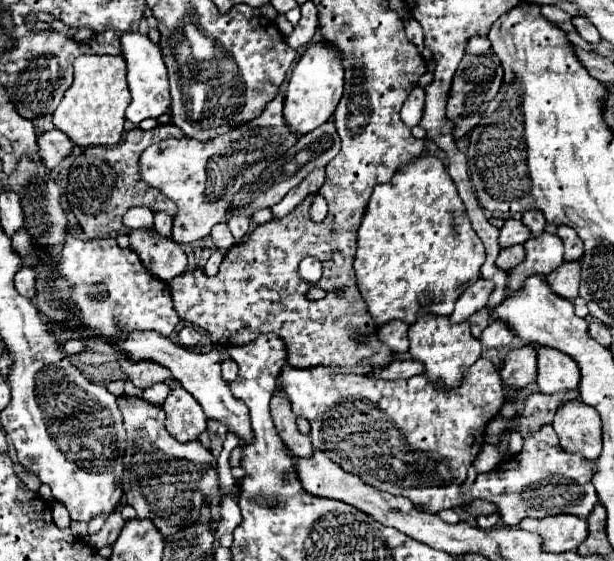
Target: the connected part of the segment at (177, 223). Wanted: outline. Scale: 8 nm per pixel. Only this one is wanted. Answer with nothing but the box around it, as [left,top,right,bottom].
[138,95,298,243]

